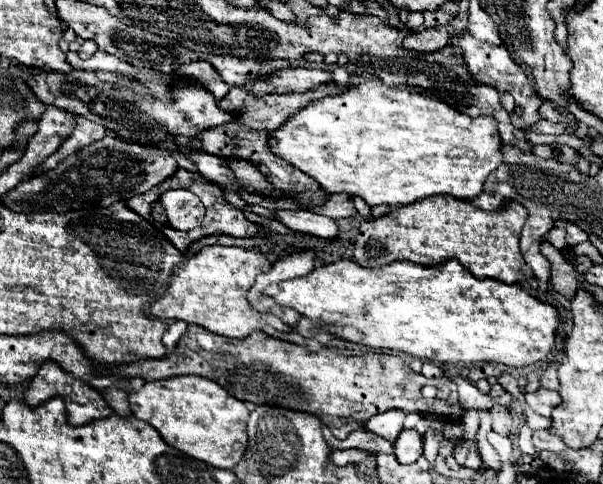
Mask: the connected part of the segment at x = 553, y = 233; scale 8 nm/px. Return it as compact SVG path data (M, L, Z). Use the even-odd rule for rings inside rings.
M552 228L546 236L542 236L542 242L548 242L548 244L552 244L554 248L558 248L562 254L566 254L568 250L570 250L570 246L566 244L566 230L564 228Z

